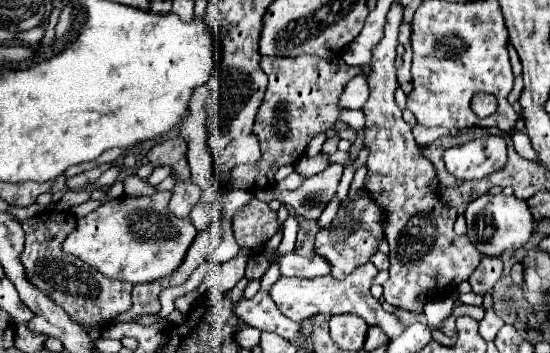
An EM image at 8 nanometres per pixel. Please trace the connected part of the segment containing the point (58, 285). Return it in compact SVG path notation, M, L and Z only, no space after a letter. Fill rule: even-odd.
M45 210L33 218L21 220L21 226L25 232L25 250L21 254L21 264L27 272L27 280L35 284L35 288L51 296L51 300L55 300L55 304L59 304L71 316L71 320L75 320L75 324L81 324L85 330L105 328L119 314L131 308L133 284L109 280L89 264L83 264L83 260L61 250L63 240L77 228L77 218L71 212Z

